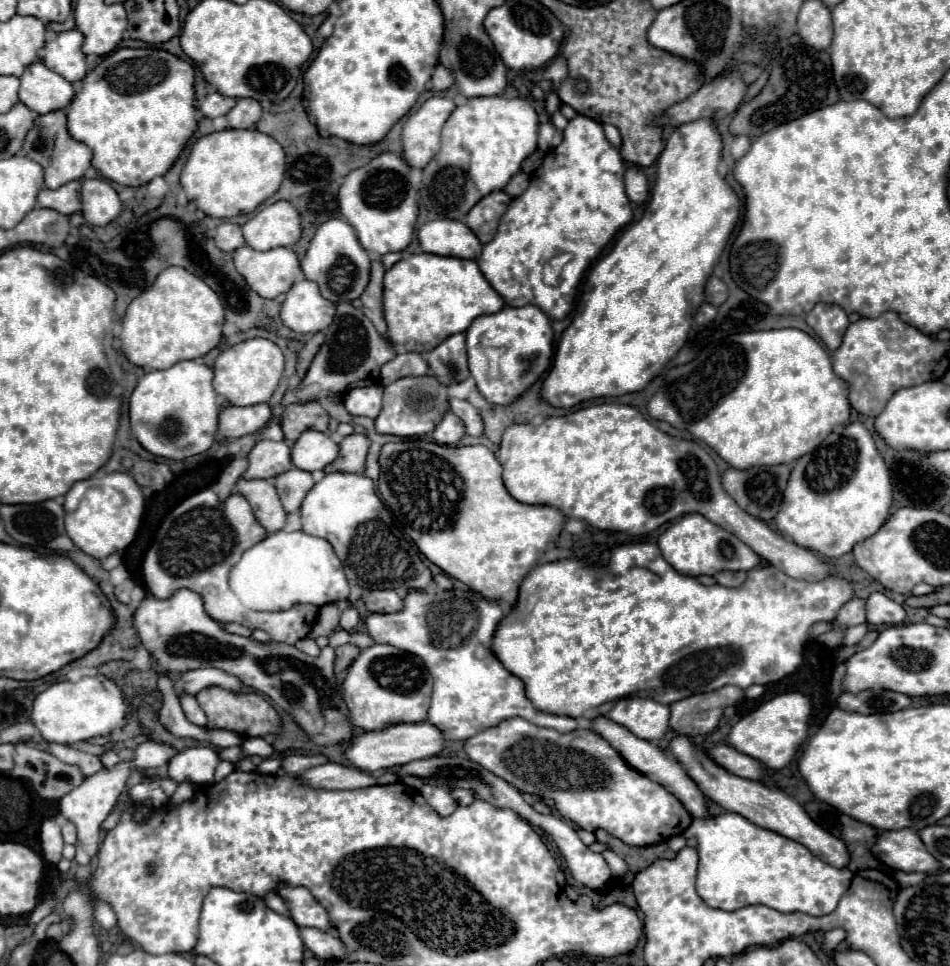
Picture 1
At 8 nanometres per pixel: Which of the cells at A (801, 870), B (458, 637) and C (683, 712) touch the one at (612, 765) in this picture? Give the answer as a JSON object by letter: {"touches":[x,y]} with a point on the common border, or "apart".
{"A":{"touches":[687,827]},"B":{"touches":[524,719]},"C":"apart"}

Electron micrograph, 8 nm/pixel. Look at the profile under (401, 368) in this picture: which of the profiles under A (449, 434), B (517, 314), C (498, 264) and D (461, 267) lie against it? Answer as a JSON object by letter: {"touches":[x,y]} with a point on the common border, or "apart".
{"A":"apart","B":"apart","C":"apart","D":{"touches":[411,351]}}

